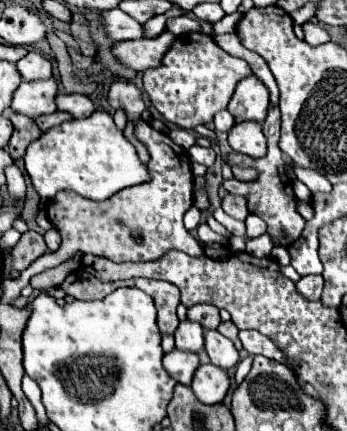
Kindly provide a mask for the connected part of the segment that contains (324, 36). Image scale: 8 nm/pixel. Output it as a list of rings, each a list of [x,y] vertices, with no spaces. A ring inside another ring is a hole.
[[[305,22],[301,28],[303,28],[303,34],[305,34],[305,40],[311,46],[321,46],[323,42],[331,40],[331,36],[327,34],[327,30],[323,26],[319,26],[317,22]]]

